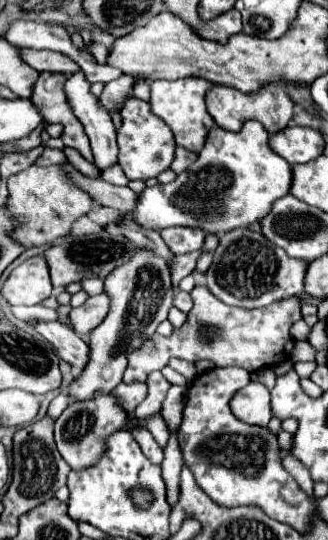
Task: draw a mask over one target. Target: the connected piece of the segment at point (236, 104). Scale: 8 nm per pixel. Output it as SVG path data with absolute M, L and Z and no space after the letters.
M212 83L212 89L206 93L206 107L212 119L216 121L216 125L228 131L238 131L246 119L256 119L264 125L268 133L276 133L290 123L294 103L288 99L286 89L280 83L264 83L264 87L260 87L260 91L254 91L252 95L244 95L242 91L236 91L234 87Z

